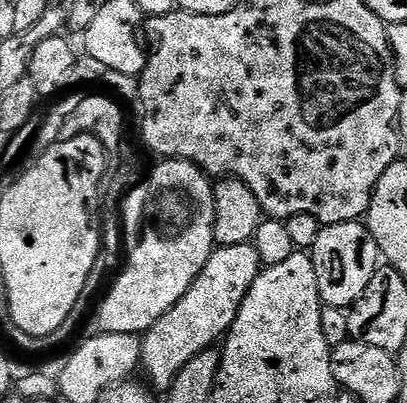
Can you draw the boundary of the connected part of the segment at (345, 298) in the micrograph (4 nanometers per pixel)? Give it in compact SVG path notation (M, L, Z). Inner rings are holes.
M362 222L328 223L322 228L317 241L309 249L313 269L317 273L317 289L320 300L328 307L351 308L361 293L373 281L373 273L381 266L377 241Z

